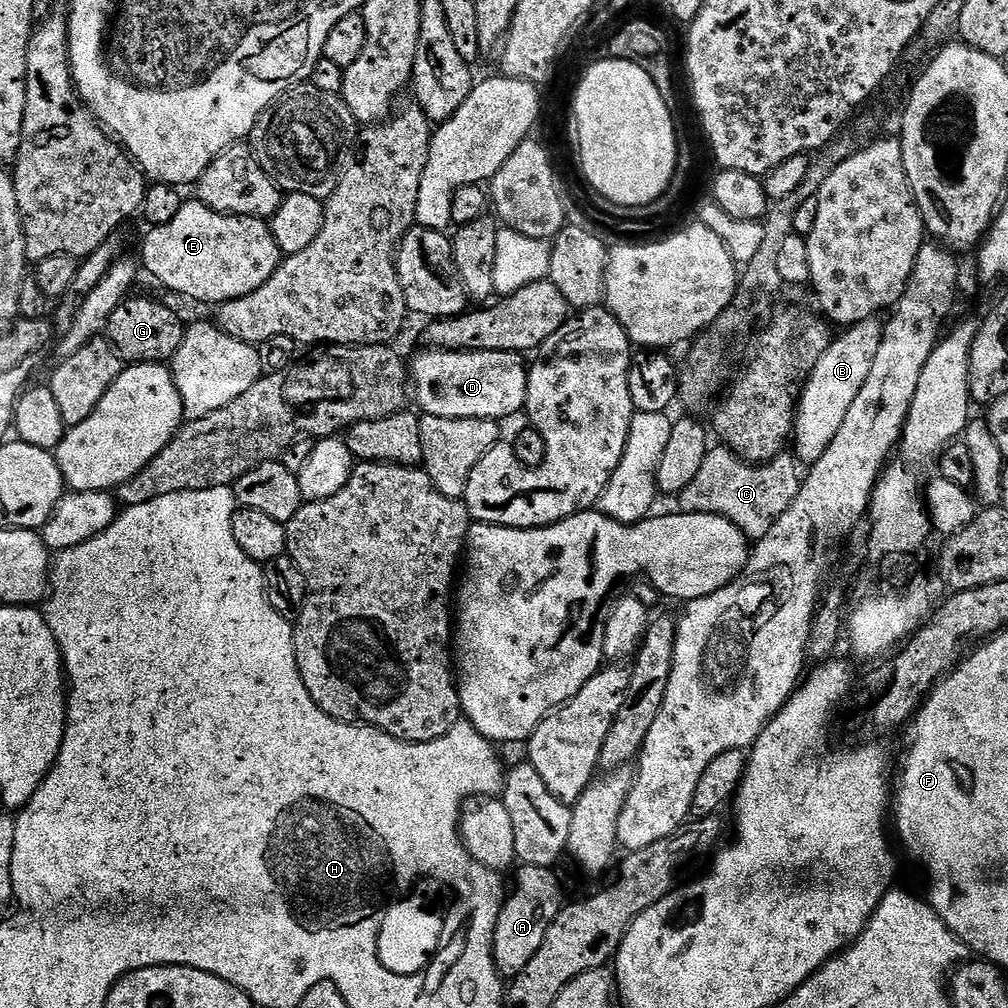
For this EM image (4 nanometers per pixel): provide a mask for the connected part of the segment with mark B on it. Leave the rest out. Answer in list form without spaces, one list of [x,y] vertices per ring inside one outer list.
[[[873,318],[845,327],[841,331],[844,333],[833,339],[804,381],[794,417],[794,456],[801,465],[816,464],[818,458],[826,454],[830,442],[834,442],[842,427],[842,418],[846,418],[854,398],[858,398],[858,390],[866,386],[866,378],[870,378],[870,366],[874,366],[874,354],[878,354],[878,346],[882,346],[884,341],[884,324],[878,321]]]

